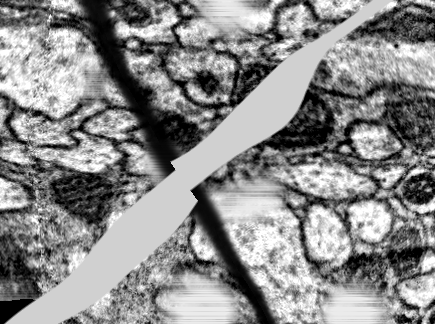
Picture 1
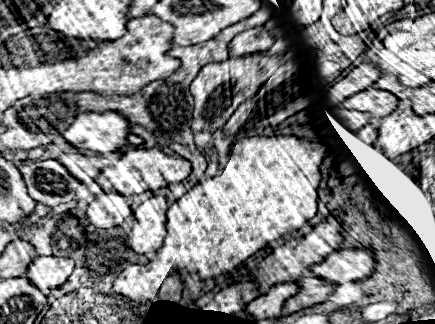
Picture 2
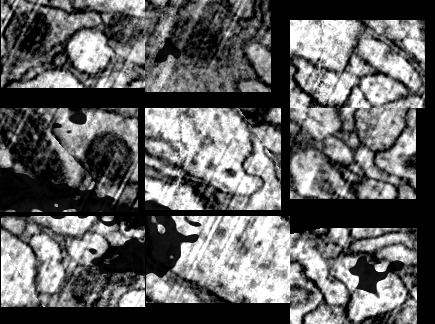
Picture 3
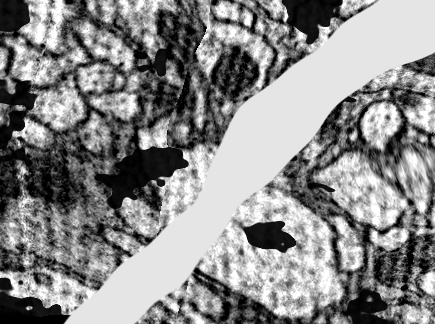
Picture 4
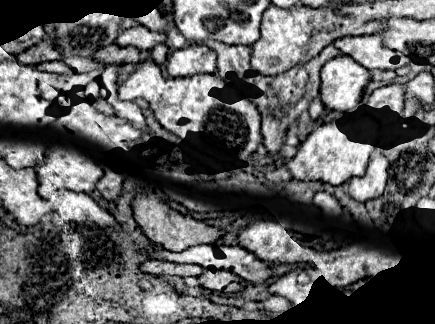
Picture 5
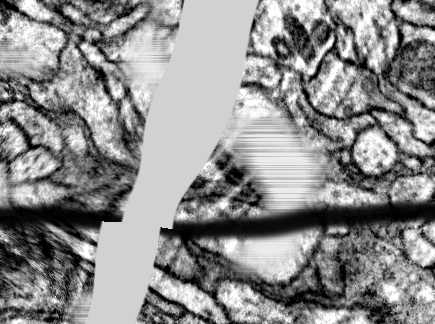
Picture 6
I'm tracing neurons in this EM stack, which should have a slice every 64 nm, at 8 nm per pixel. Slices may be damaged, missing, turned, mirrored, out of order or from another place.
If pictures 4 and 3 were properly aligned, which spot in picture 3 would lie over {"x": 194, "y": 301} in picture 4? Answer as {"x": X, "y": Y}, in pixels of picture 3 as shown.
{"x": 164, "y": 293}

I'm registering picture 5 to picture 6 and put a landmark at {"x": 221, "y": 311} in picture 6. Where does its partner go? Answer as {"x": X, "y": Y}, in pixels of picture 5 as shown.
{"x": 236, "y": 254}

